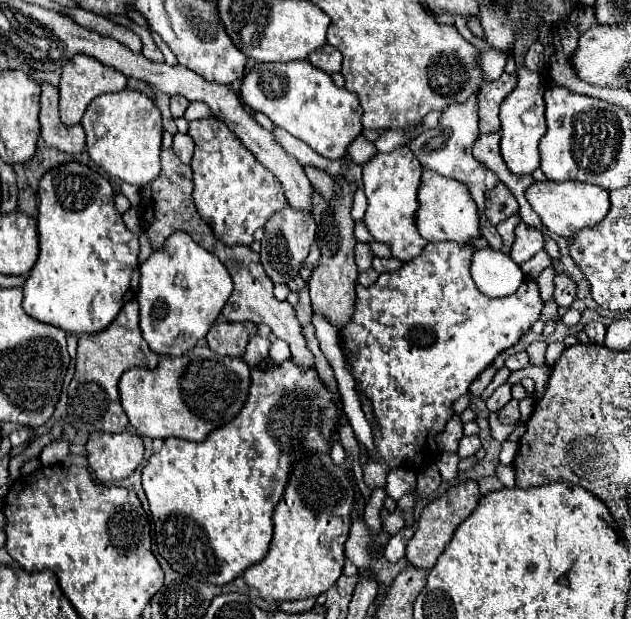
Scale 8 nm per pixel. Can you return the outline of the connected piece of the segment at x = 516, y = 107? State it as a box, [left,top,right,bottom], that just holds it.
[501,69,545,175]

